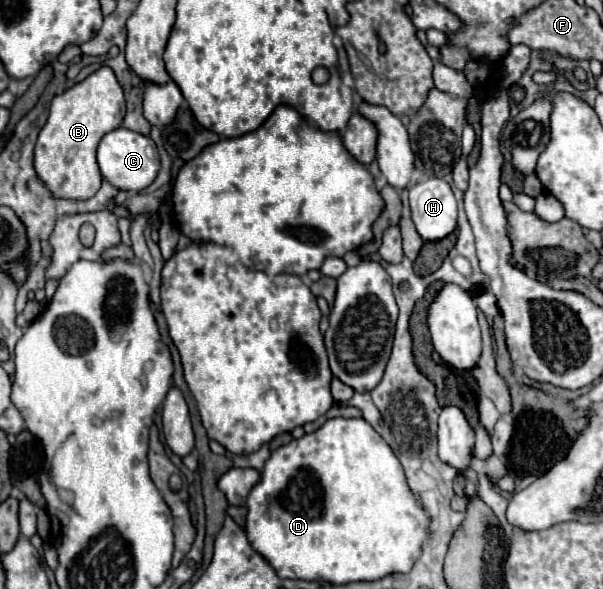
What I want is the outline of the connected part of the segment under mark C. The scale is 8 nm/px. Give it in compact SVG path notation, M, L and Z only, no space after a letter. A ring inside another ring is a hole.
M117 128L103 136L103 140L99 142L99 148L97 148L97 162L99 162L103 178L111 186L125 190L125 192L129 192L129 190L141 192L155 180L155 176L159 172L159 154L157 154L153 140L149 136L137 134L127 128Z

